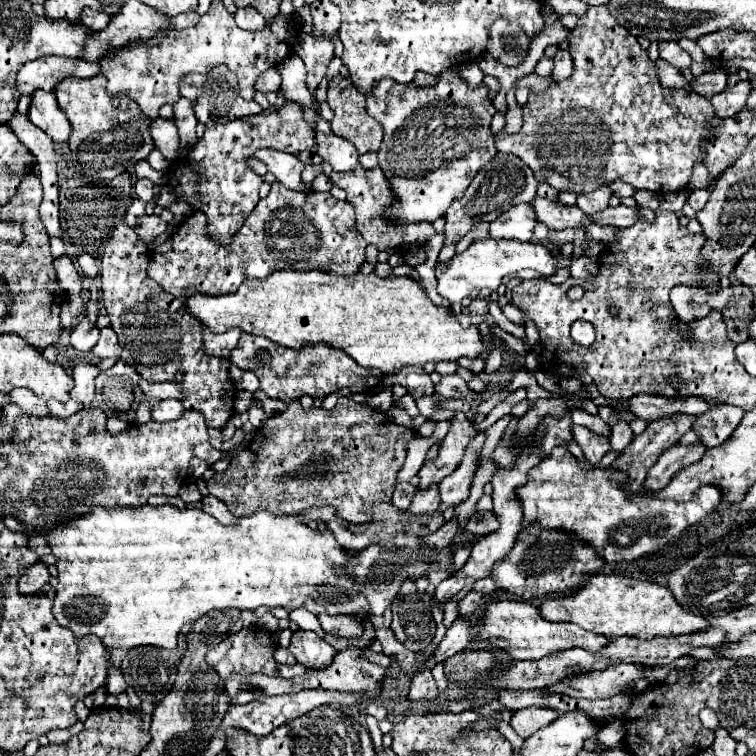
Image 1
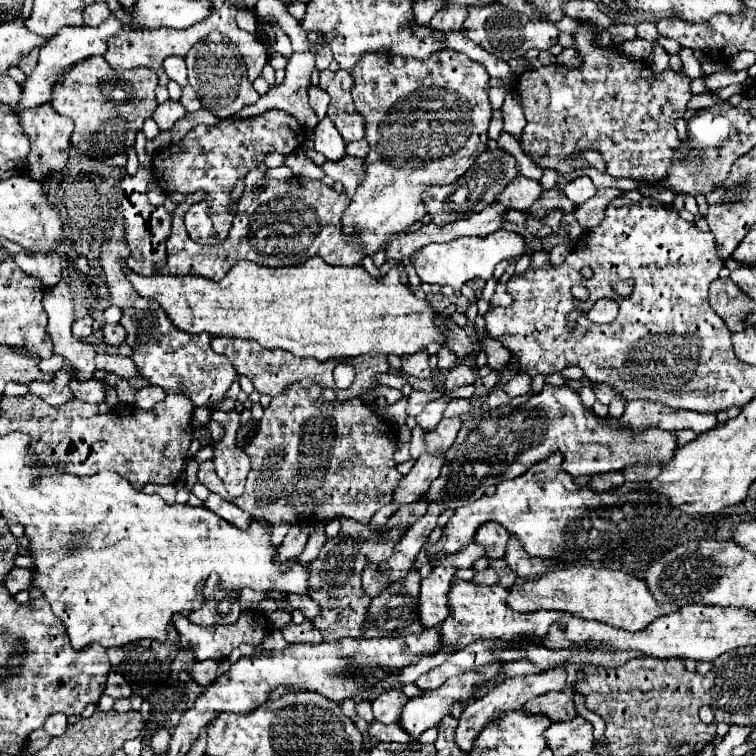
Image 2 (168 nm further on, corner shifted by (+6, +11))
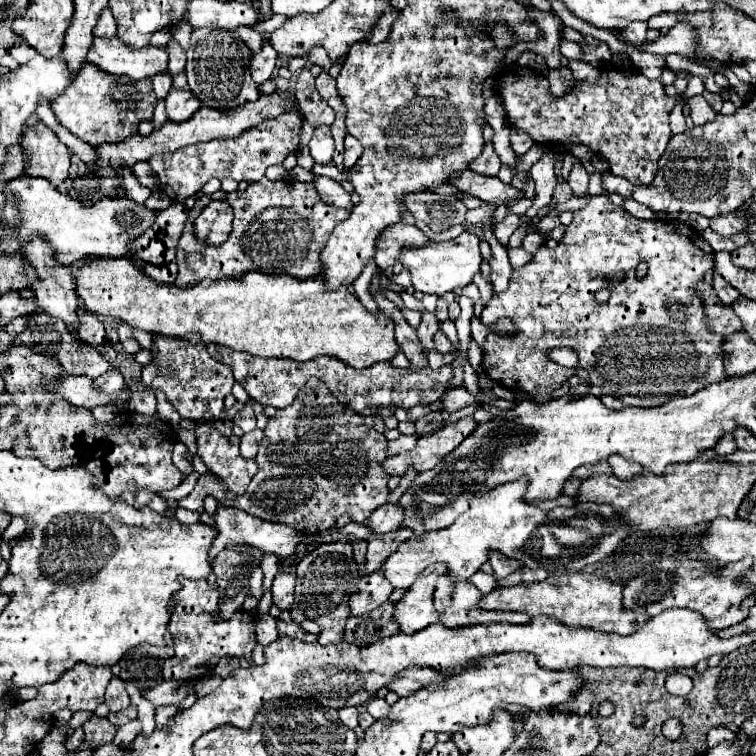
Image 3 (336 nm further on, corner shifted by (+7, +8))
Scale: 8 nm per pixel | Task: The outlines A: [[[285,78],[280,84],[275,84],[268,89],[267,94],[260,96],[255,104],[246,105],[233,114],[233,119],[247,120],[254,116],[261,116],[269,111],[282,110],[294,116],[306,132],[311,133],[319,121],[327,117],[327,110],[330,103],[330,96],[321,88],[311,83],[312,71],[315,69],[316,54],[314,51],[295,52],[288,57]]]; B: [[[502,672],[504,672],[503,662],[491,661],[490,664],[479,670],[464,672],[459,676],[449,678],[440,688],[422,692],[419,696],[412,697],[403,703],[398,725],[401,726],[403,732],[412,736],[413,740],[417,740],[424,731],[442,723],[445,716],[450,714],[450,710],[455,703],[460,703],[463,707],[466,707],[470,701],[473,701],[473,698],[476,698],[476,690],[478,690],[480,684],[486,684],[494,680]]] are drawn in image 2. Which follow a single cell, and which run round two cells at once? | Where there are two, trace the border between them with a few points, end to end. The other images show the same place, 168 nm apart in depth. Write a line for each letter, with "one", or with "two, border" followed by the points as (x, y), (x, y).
A: two, border (310, 82), (306, 89), (307, 101), (318, 121)
B: one

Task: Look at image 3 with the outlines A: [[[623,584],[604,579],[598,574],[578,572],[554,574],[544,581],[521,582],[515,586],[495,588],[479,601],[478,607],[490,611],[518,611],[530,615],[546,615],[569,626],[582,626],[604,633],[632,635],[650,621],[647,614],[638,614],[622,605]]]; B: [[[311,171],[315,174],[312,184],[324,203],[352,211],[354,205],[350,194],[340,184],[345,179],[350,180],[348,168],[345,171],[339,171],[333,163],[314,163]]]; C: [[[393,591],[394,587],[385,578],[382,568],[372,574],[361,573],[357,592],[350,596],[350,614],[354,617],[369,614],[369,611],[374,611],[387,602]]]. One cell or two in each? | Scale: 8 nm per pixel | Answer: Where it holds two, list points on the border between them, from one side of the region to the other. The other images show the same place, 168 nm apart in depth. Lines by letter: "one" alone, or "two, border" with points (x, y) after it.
A: one
B: two, border (315, 175), (322, 174), (339, 182)
C: one

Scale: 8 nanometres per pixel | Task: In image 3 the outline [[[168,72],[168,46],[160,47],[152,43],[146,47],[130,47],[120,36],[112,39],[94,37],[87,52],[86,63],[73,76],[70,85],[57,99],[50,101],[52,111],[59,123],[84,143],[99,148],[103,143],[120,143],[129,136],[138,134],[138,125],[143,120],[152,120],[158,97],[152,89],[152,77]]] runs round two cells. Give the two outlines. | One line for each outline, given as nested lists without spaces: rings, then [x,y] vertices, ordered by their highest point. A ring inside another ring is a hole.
[[[120,36],[112,39],[94,37],[86,62],[93,63],[110,75],[125,75],[142,80],[168,72],[168,46],[152,43],[146,47],[130,47]]]
[[[86,62],[76,76],[73,76],[70,85],[57,99],[50,101],[52,111],[59,123],[84,143],[99,148],[103,143],[120,143],[129,136],[138,134],[138,125],[143,120],[152,120],[158,97],[152,89],[152,78],[131,80],[125,75],[110,75],[106,71]]]

